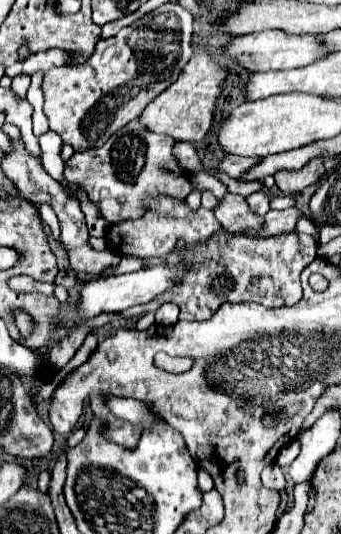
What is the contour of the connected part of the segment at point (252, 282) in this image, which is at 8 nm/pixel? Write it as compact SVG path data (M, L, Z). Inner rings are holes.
M220 228L218 232L214 232L208 242L202 242L202 244L194 244L194 246L178 246L174 252L168 254L166 262L168 266L178 266L182 264L186 268L186 274L184 278L176 284L176 288L168 288L166 292L158 294L156 298L146 303L145 305L136 305L130 307L122 312L114 313L102 313L92 320L86 320L84 324L78 324L74 326L68 336L64 336L58 344L54 344L50 350L48 350L48 358L50 358L50 364L60 370L68 364L68 360L78 352L78 348L82 346L84 338L92 332L92 330L98 330L100 326L108 324L108 322L122 321L132 317L139 317L147 311L156 311L165 302L174 302L180 306L180 320L208 320L224 302L246 302L246 300L252 300L252 302L258 302L262 306L268 306L268 308L278 308L278 306L292 306L300 300L302 296L302 288L300 288L300 272L316 258L316 250L318 250L318 244L312 236L308 234L300 234L300 232L290 232L290 234L282 234L282 236L276 236L276 238L264 238L264 240L258 240L258 238L248 238L248 236L238 236L238 234L228 234L224 228Z

